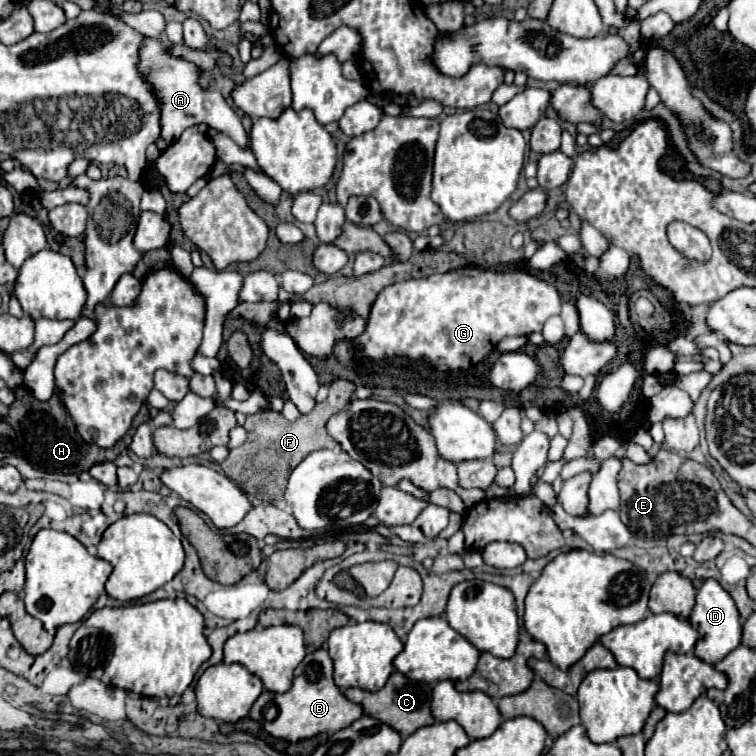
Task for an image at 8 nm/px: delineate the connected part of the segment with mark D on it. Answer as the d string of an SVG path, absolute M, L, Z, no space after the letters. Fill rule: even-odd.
M708 578L698 594L696 594L696 606L690 614L690 624L698 630L700 640L694 648L694 654L708 662L708 664L716 664L720 662L724 656L728 656L734 648L740 646L740 638L742 638L742 624L740 624L740 614L738 608L734 604L734 598L720 586L718 580Z

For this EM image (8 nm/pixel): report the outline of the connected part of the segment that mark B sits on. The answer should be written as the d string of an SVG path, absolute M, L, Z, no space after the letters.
M326 648L306 654L306 658L300 662L300 666L294 672L294 684L288 692L276 694L264 690L250 710L250 718L260 722L266 732L270 732L274 738L282 738L288 742L312 738L322 732L338 732L350 726L362 714L364 714L362 706L350 702L344 696L344 692L334 684L332 660Z

